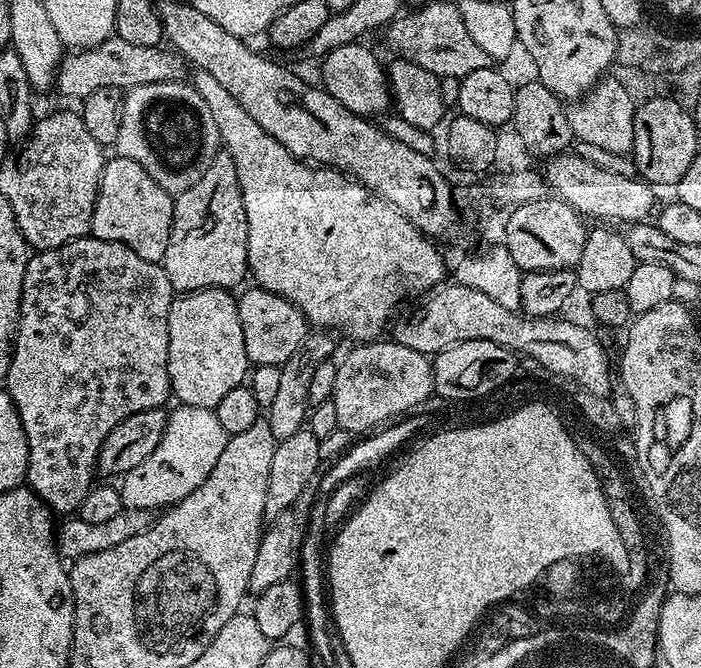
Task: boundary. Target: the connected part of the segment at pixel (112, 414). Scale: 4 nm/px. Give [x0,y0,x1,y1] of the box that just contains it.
[2,234,174,514]

